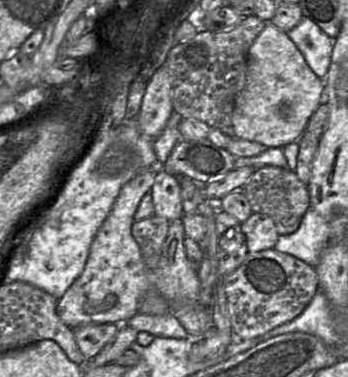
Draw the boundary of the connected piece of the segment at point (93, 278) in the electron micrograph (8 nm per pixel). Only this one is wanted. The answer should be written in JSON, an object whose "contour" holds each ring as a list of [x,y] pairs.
{"contour":[[[157,169],[148,170],[121,188],[109,215],[92,241],[82,273],[58,300],[57,315],[70,328],[98,323],[114,323],[120,328],[138,313],[140,298],[150,290],[156,290],[170,304],[200,300],[200,281],[185,253],[186,236],[181,218],[170,222],[159,262],[153,270],[146,266],[140,247],[132,236],[134,214],[142,198],[149,193],[156,174]]]}

